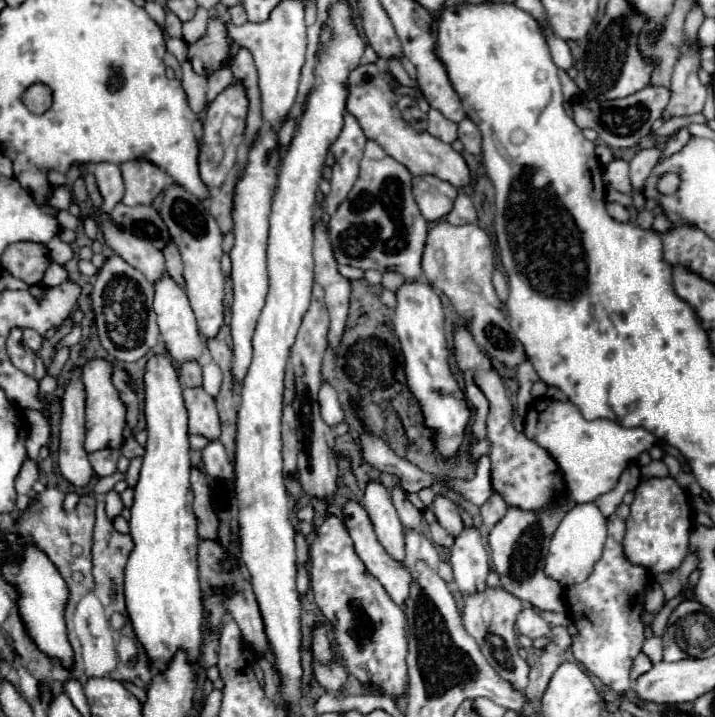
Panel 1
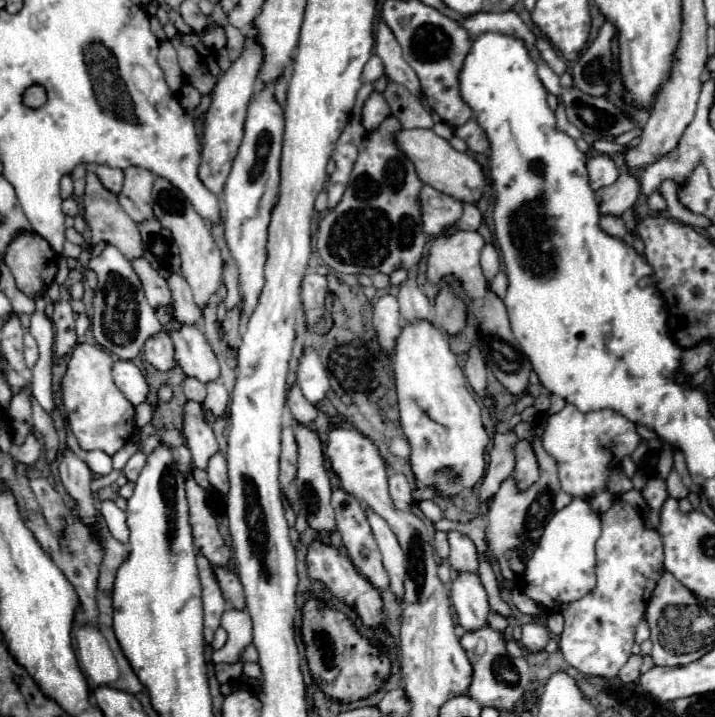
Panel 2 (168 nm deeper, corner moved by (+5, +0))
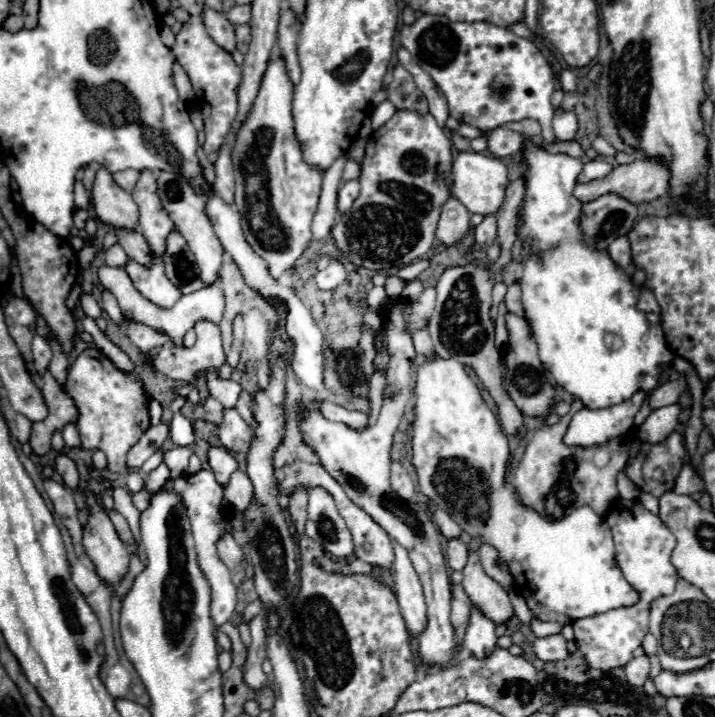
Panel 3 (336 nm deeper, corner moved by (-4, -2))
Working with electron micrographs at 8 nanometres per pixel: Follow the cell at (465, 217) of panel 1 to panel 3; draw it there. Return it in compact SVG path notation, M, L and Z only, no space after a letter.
M486 215L484 221L474 229L474 239L478 243L488 243L488 245L496 241L496 217L494 215Z

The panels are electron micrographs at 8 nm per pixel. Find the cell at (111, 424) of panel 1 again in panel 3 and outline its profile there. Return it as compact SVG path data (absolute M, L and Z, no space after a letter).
M96 347L84 349L68 371L66 393L72 397L80 411L76 427L84 449L100 449L108 457L110 471L126 469L126 453L138 443L140 435L150 427L148 397L136 375L122 373L116 365Z

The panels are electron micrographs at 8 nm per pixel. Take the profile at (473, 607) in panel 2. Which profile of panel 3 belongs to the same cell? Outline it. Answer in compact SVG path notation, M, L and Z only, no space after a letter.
M472 607L462 647L468 649L472 655L488 655L498 639L494 629L496 625L492 623L492 619L488 619L478 607Z

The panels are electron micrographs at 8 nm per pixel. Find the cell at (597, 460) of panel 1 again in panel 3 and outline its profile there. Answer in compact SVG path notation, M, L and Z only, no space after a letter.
M638 391L632 399L606 407L606 409L580 409L574 413L568 431L564 435L564 443L570 447L594 447L604 445L610 439L620 439L634 431L634 415L644 403L646 393Z

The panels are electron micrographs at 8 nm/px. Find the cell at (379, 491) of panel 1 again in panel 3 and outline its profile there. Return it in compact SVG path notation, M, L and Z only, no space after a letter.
M394 543L394 553L396 553L396 559L392 565L394 593L398 599L402 617L406 621L406 627L416 637L426 627L426 603L424 603L422 587L412 567L412 561L408 557L408 551L398 543Z

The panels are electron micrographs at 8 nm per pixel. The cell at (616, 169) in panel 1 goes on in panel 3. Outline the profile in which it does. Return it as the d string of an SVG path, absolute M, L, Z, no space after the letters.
M604 159L588 161L588 163L584 165L584 171L580 173L578 183L586 183L586 181L592 181L592 179L604 179L610 171L612 171L612 165L606 163Z

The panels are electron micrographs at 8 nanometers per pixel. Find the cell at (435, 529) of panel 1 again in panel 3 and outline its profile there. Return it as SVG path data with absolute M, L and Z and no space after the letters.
M450 539L446 547L446 559L450 569L462 569L468 561L468 547L460 539Z

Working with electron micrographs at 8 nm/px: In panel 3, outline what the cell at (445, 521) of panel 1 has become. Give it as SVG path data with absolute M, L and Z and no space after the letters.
M476 551L468 553L468 563L462 569L462 573L464 573L462 587L464 587L466 595L494 623L502 623L502 621L508 621L512 617L514 611L512 611L512 603L508 599L508 593L492 577L488 577L484 573L484 569L480 565L480 557Z

